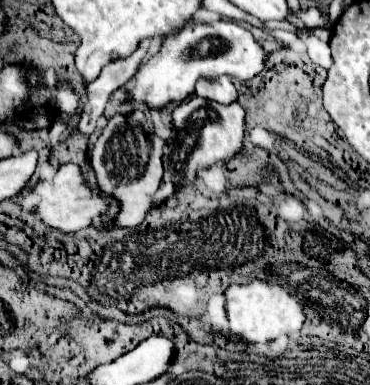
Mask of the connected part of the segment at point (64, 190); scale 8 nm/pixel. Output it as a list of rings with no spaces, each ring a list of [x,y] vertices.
[[[67,163],[57,169],[57,173],[51,179],[43,179],[31,187],[35,195],[39,195],[39,205],[35,207],[35,215],[49,227],[55,227],[65,233],[73,233],[79,229],[85,229],[99,221],[101,213],[105,213],[105,199],[99,191],[93,191],[85,185],[85,179],[79,171],[79,165]]]

